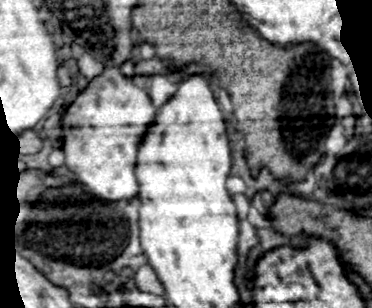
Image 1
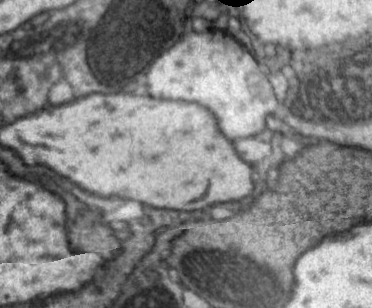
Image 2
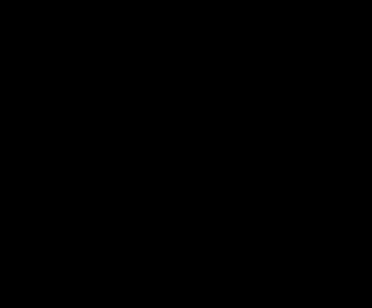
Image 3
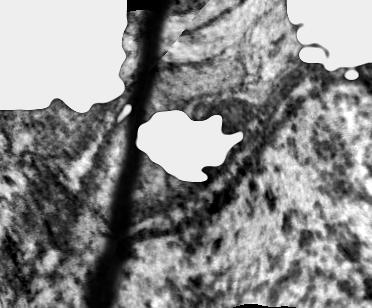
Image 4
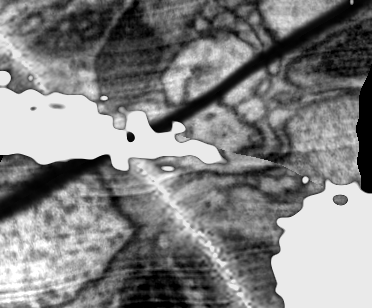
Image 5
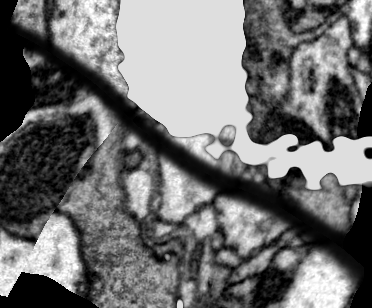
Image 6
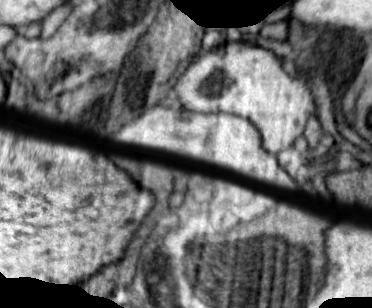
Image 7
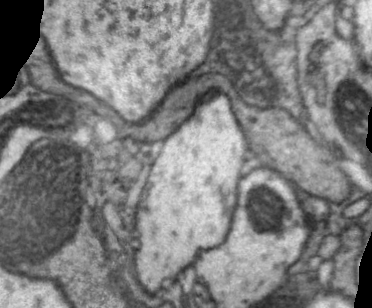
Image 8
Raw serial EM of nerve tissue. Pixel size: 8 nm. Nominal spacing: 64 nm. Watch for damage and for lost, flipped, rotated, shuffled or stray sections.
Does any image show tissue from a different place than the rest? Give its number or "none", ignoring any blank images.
4

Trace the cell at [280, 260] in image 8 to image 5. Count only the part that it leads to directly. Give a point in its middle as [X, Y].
[217, 66]

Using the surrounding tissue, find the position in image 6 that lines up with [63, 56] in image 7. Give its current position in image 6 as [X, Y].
[324, 80]

